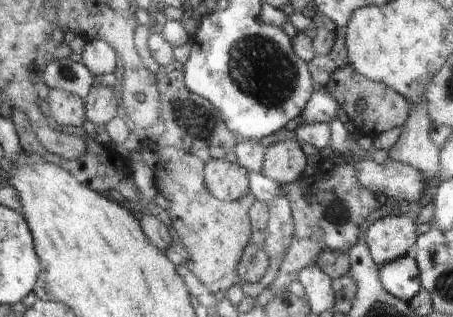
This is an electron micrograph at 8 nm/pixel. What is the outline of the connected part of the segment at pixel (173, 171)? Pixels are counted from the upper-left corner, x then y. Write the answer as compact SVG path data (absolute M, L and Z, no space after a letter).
M161 146L158 157L152 168L155 184L158 192L169 200L167 212L172 226L188 250L188 260L184 265L218 301L226 298L231 286L241 286L245 297L256 299L270 284L241 282L237 276L237 264L253 234L248 212L255 197L245 195L231 202L215 197L205 185L205 159L199 154Z

